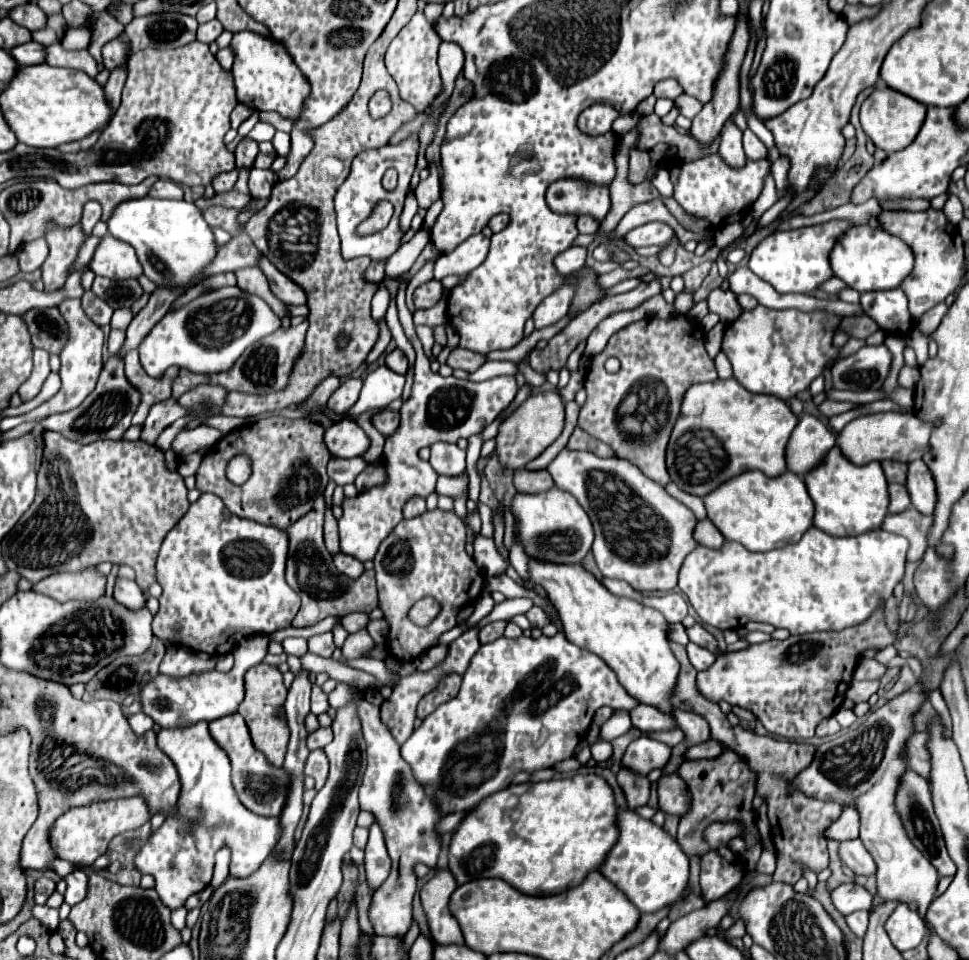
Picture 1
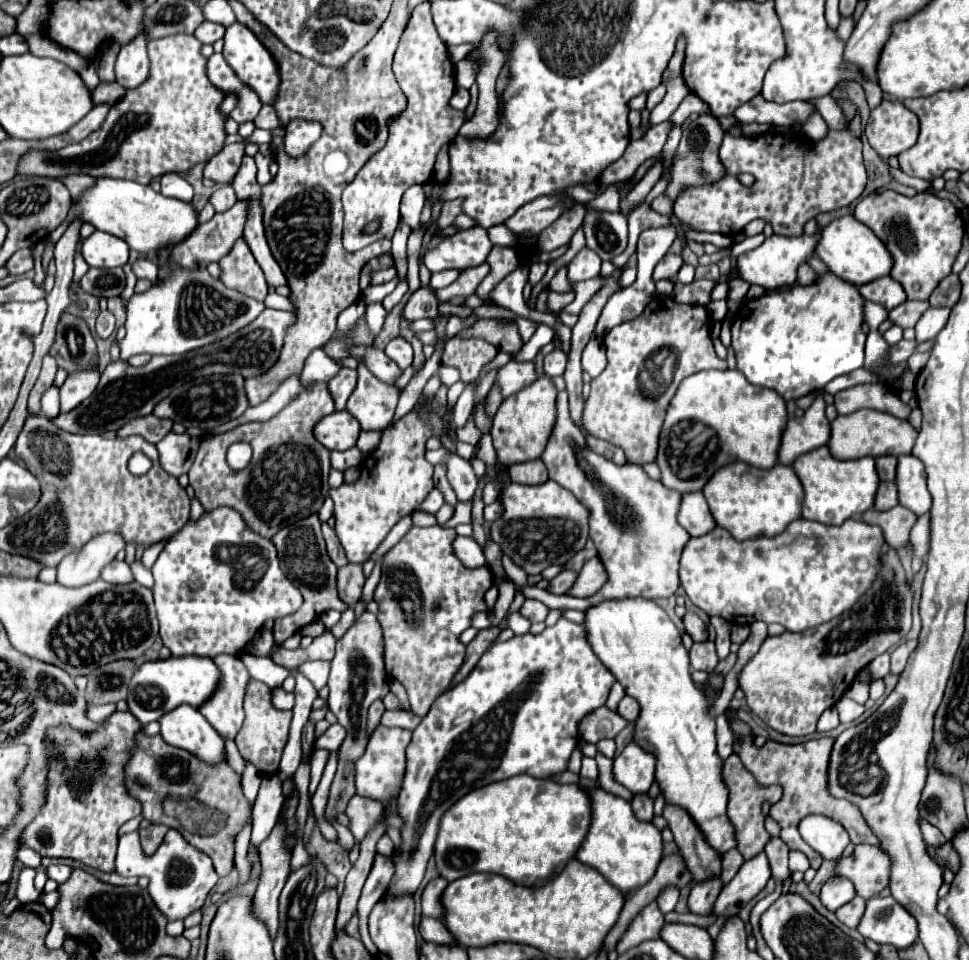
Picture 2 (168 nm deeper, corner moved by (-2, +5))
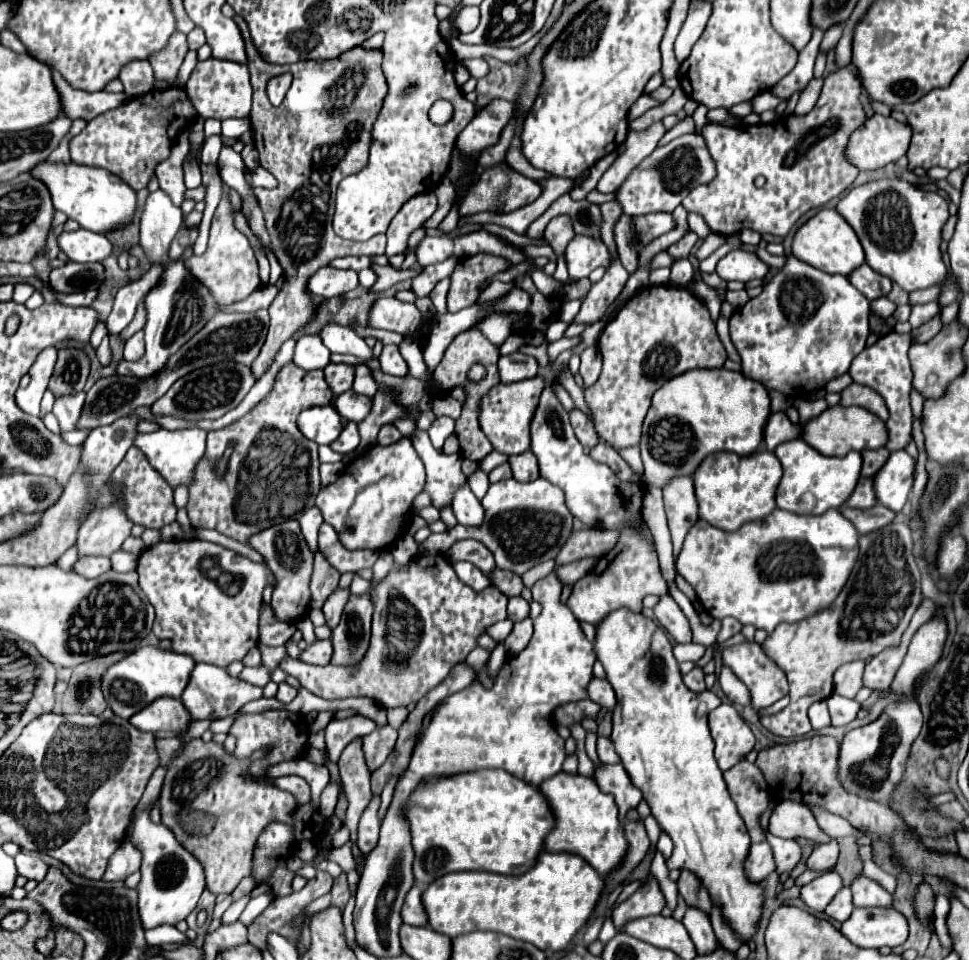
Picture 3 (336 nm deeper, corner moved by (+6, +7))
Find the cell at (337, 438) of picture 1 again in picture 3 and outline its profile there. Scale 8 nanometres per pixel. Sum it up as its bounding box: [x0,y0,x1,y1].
[298,406,344,444]

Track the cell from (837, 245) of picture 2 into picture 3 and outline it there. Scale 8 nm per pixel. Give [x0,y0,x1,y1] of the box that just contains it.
[792,208,866,276]

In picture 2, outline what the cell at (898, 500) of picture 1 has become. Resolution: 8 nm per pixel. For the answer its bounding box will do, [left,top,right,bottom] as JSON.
[876,482,898,510]

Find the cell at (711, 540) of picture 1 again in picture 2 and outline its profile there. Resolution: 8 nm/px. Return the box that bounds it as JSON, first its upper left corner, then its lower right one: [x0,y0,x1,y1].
[678,492,716,536]

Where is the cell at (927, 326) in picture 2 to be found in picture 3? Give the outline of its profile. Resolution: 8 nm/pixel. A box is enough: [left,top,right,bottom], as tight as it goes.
[910,302,940,328]

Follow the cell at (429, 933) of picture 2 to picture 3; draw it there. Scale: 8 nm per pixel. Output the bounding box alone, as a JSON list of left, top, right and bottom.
[402,886,428,928]

